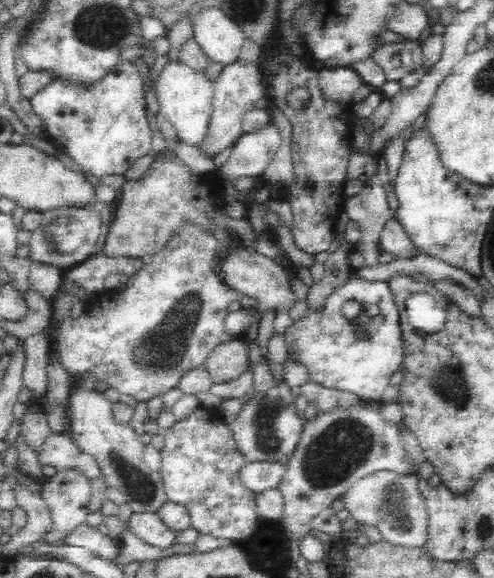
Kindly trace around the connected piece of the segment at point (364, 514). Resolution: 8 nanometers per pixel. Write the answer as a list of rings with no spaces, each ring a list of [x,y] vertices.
[[[372,472],[350,486],[342,500],[357,522],[374,525],[386,541],[413,548],[425,547],[429,542],[429,515],[426,496],[417,489],[418,480],[417,474]]]

